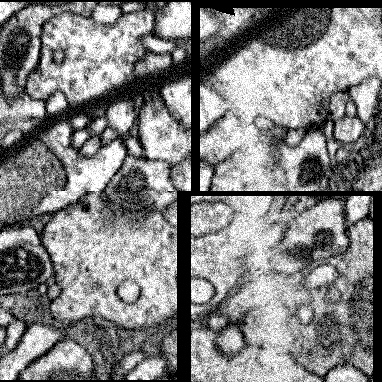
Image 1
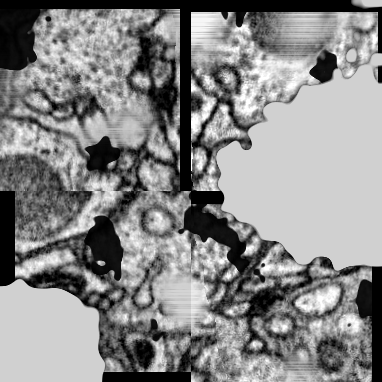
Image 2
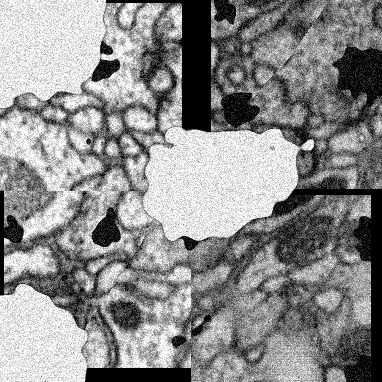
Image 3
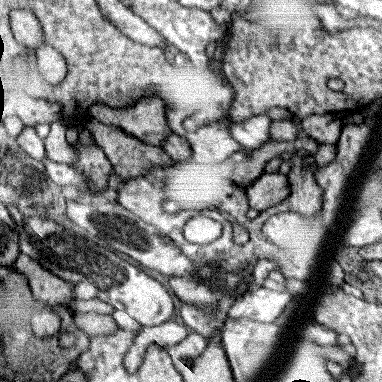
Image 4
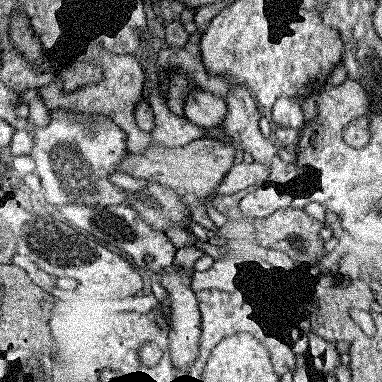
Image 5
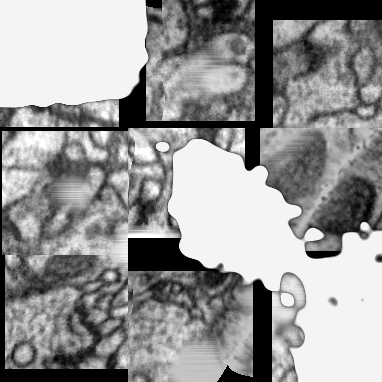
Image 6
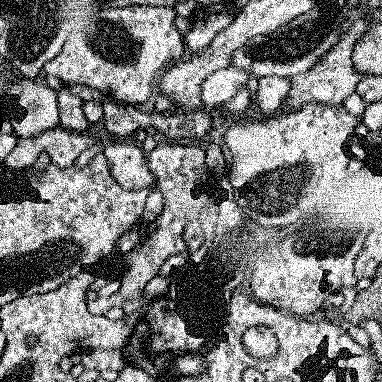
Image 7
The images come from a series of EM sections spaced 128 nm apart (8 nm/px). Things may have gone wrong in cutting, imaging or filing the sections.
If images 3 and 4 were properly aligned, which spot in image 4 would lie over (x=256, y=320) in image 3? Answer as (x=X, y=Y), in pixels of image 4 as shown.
(x=128, y=330)

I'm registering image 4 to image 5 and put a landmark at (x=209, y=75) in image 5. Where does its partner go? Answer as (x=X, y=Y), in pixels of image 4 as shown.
(x=235, y=98)

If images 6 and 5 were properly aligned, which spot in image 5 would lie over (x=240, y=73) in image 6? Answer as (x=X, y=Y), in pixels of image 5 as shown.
(x=160, y=87)

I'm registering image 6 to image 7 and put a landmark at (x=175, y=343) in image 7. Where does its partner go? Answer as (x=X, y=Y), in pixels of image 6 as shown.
(x=174, y=345)

